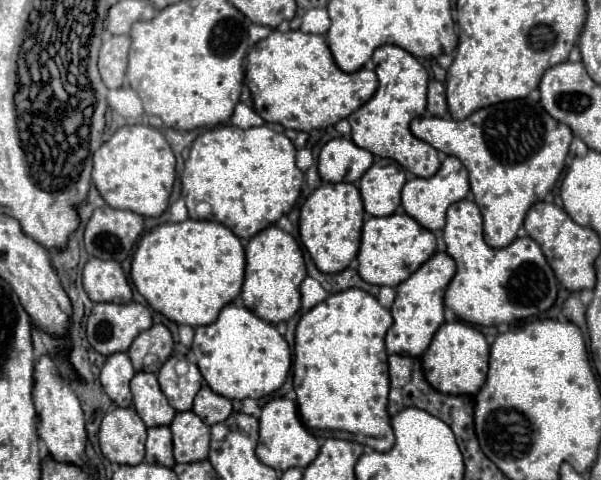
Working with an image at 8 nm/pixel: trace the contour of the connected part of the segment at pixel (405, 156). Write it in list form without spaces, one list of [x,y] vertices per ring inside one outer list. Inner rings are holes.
[[[397,45],[379,47],[373,53],[373,63],[379,77],[379,87],[363,107],[349,115],[347,121],[351,125],[352,141],[355,141],[355,145],[371,151],[373,155],[395,159],[397,163],[401,163],[401,167],[405,167],[417,177],[433,177],[441,165],[437,149],[413,137],[413,133],[409,131],[411,119],[426,112],[429,75],[425,67],[411,53]]]

